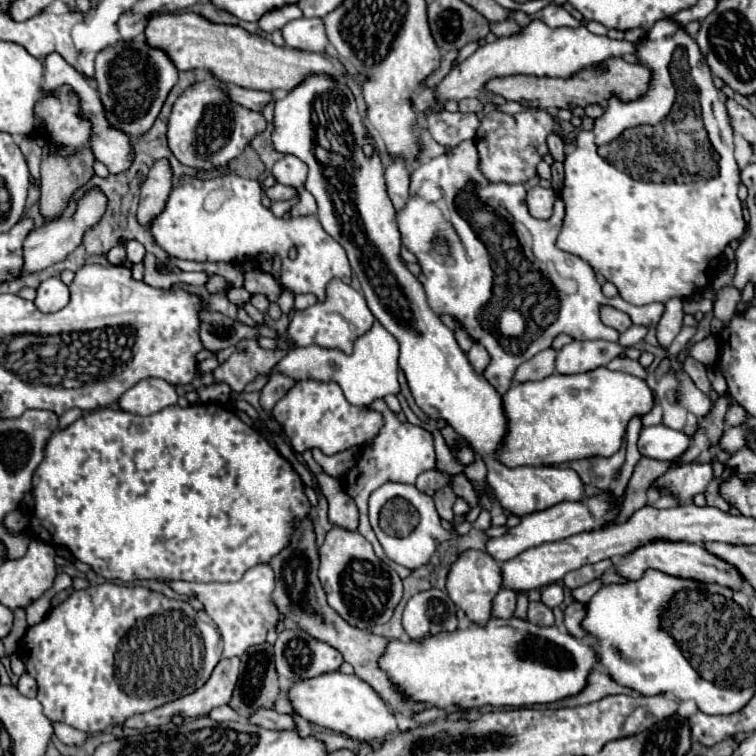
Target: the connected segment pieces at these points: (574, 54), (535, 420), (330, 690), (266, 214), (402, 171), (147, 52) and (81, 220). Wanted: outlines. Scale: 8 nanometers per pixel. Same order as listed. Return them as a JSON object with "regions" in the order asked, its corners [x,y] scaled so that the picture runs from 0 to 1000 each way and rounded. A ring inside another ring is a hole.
{"regions":[[[[705,25],[687,46],[679,49],[663,49],[655,57],[636,60],[623,75],[610,81],[586,110],[575,118],[575,139],[567,142],[562,149],[583,147],[589,134],[610,134],[615,128],[636,128],[639,134],[647,134],[649,126],[639,120],[639,110],[649,104],[649,99],[761,99],[766,89],[776,89],[776,83],[795,83],[806,75],[821,75],[824,70],[840,70],[840,60],[832,54],[813,54],[806,49],[795,49],[782,44],[776,36],[745,36],[745,38],[729,38],[713,25]]],[[[792,485],[776,493],[731,493],[716,504],[681,507],[665,522],[671,573],[657,597],[657,610],[668,618],[734,615],[782,602],[806,604],[819,597],[829,560],[840,549],[853,549],[864,538],[861,512],[837,496]]],[[[448,888],[427,890],[414,898],[388,901],[380,914],[380,925],[393,946],[417,956],[422,962],[433,962],[448,970],[462,972],[464,978],[491,980],[491,978],[509,978],[512,972],[525,967],[525,951],[512,938],[507,925],[493,914],[493,909],[478,901],[472,893],[454,893]]],[[[253,231],[237,234],[226,250],[226,258],[218,269],[218,276],[197,295],[197,306],[202,316],[234,343],[253,343],[253,345],[321,345],[337,343],[337,337],[353,332],[358,337],[372,340],[372,366],[366,369],[374,374],[377,382],[385,382],[390,390],[396,388],[414,388],[419,396],[427,396],[427,385],[440,366],[454,369],[454,374],[464,374],[464,353],[456,329],[425,300],[417,287],[390,287],[390,290],[366,290],[358,276],[348,271],[348,253],[343,239],[321,237],[316,231],[292,231],[284,237],[261,237]],[[393,329],[393,340],[382,343],[382,332]]],[[[520,216],[509,224],[509,245],[512,245],[512,258],[520,266],[522,276],[533,274],[541,258],[541,224],[533,216]]],[[[192,52],[155,54],[126,78],[126,112],[139,144],[139,157],[147,168],[179,184],[200,171],[234,104],[237,94],[224,73],[216,65],[200,62]]],[[[131,247],[115,250],[99,269],[102,269],[102,274],[99,274],[97,284],[91,284],[91,287],[81,284],[75,290],[67,290],[67,292],[62,292],[60,298],[54,298],[52,303],[46,303],[36,311],[36,316],[30,321],[30,327],[33,327],[30,364],[49,361],[49,358],[62,356],[65,351],[70,351],[75,345],[83,345],[91,335],[97,335],[107,324],[110,311],[134,292],[134,287],[139,284],[139,276],[142,276],[142,261]]]]}

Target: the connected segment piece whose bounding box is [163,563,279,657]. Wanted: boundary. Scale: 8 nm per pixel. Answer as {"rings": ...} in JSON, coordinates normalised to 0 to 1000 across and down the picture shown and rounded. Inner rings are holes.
{"rings":[[[353,745],[327,753],[327,758],[313,771],[250,771],[250,769],[216,769],[229,782],[258,790],[269,798],[271,811],[284,821],[291,840],[295,840],[298,858],[295,869],[321,866],[329,856],[345,853],[353,845],[353,835],[361,832],[369,821],[369,808],[356,795],[356,787],[364,779],[364,761]]]}

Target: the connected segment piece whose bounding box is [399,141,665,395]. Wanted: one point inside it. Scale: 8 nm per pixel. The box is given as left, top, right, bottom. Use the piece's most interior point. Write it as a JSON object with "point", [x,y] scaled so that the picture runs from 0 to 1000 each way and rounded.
{"point":[659,310]}

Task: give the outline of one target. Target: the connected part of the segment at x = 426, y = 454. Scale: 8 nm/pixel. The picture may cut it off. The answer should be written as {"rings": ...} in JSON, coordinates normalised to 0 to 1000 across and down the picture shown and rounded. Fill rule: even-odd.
{"rings":[[[499,528],[491,533],[491,538],[496,538],[499,544],[507,544],[507,552],[509,552],[509,562],[507,567],[501,570],[501,575],[493,581],[493,591],[480,591],[478,594],[478,604],[472,610],[472,615],[454,631],[454,644],[456,649],[470,660],[472,665],[472,673],[475,673],[475,697],[472,702],[493,721],[496,726],[496,734],[509,742],[512,747],[517,747],[528,763],[538,763],[544,755],[538,750],[530,750],[525,745],[520,745],[504,726],[491,694],[488,694],[488,687],[485,687],[485,660],[488,655],[504,644],[507,639],[515,639],[515,636],[530,636],[530,639],[541,639],[546,642],[552,628],[560,626],[560,623],[567,623],[567,620],[575,620],[575,594],[573,594],[573,578],[565,567],[560,565],[552,565],[552,562],[544,562],[544,560],[530,560],[525,554],[522,546],[517,546],[517,541],[509,536],[507,528]]]}

